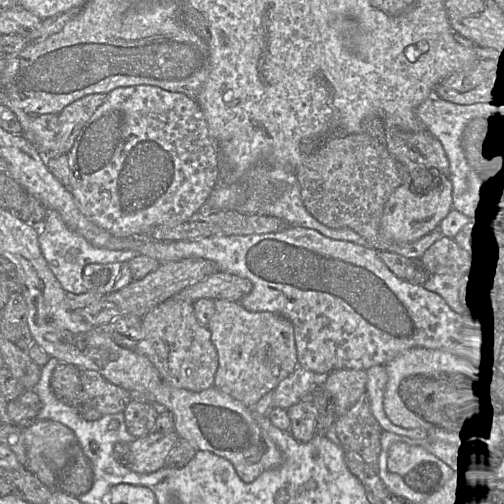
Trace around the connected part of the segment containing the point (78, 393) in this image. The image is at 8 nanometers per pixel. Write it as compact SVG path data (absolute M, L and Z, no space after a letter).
M59 363L51 375L51 389L58 400L72 407L84 404L84 390L81 370L77 367Z

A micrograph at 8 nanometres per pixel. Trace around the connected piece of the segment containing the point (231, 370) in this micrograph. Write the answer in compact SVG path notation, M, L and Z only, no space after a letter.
M214 300L214 304L215 312L207 325L218 359L213 387L251 409L263 395L272 391L298 366L293 325L279 314L248 311L239 302Z

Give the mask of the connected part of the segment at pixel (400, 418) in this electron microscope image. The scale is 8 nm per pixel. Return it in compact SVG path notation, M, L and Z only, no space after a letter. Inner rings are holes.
M416 347L399 354L398 356L396 356L395 358L387 362L385 364L385 368L388 373L388 382L387 382L387 386L384 394L383 406L384 406L384 411L387 417L390 419L390 421L394 425L397 425L406 429L423 429L427 432L429 432L434 428L446 429L449 432L456 433L457 435L460 435L462 437L465 437L475 442L486 442L493 435L494 425L495 425L494 417L499 417L499 416L496 414L492 403L488 400L485 394L486 383L481 378L481 376L477 373L477 371L474 368L467 365L466 363L456 359L451 354L441 349L428 349L423 347ZM406 377L408 377L408 379L406 379L407 380L406 391L407 391L408 397L404 397L404 401L403 401L399 392L399 386L402 380L405 379Z

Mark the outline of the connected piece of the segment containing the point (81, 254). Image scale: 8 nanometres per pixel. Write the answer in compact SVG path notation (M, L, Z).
M48 210L42 226L38 227L40 250L56 279L66 292L83 294L87 287L83 282L83 269L88 264L128 262L140 255L135 250L109 250L91 245L83 236L72 231L56 210Z

